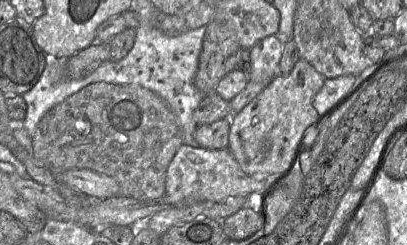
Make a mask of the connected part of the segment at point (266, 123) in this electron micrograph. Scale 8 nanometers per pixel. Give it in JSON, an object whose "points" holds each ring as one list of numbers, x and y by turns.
{"points":[[300,58,292,71,274,78,240,112,230,118,229,144,231,152,241,169,251,176,282,175,293,165,307,129,316,126,321,119,313,106,313,98,322,88,325,78,306,60]]}

